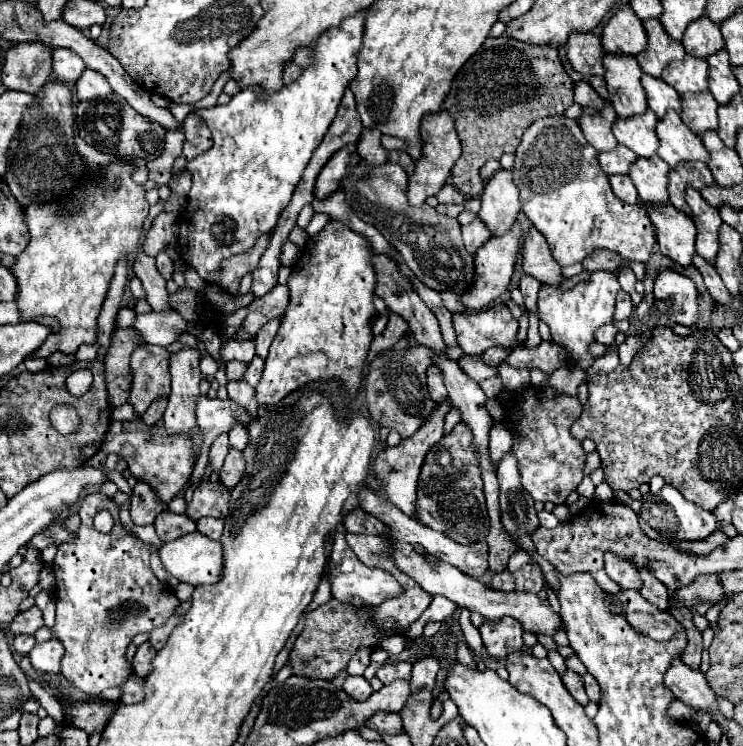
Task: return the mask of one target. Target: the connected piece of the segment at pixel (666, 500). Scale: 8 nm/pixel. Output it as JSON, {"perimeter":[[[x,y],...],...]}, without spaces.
{"perimeter":[[[663,485],[663,489],[659,493],[643,495],[639,501],[629,497],[629,501],[625,505],[629,505],[637,513],[643,533],[649,539],[655,539],[655,541],[661,541],[661,543],[699,541],[699,539],[709,537],[715,531],[715,527],[717,527],[713,513],[709,513],[709,511],[697,507],[695,503],[683,499],[683,495],[671,485]]]}

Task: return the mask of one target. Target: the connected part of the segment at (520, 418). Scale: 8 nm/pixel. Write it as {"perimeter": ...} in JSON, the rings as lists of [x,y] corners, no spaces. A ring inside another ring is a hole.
{"perimeter":[[[527,387],[513,393],[513,401],[505,405],[505,425],[515,435],[513,453],[519,459],[521,483],[537,501],[553,501],[555,505],[565,503],[567,495],[577,489],[583,479],[585,451],[581,441],[577,441],[569,429],[573,421],[581,415],[583,407],[579,399],[557,393],[555,389]],[[521,407],[521,409],[513,409]]]}

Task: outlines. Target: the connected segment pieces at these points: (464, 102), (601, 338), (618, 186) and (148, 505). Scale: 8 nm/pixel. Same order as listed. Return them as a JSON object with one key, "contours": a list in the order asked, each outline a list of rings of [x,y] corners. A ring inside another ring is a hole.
{"contours":[[[[489,37],[459,69],[443,103],[443,107],[455,115],[455,125],[463,145],[463,155],[451,171],[455,189],[463,195],[477,197],[477,171],[489,159],[501,159],[503,153],[515,153],[523,131],[535,119],[563,113],[573,103],[571,85],[571,77],[559,59],[557,47],[531,45],[513,37]]],[[[607,323],[603,327],[599,327],[599,331],[595,331],[595,339],[599,343],[605,343],[605,345],[613,345],[615,343],[615,335],[617,335],[617,327],[615,323]]],[[[611,175],[609,181],[611,181],[613,193],[615,193],[621,201],[631,203],[631,205],[633,205],[633,203],[639,203],[637,189],[635,189],[635,185],[631,183],[631,177],[629,177],[629,175]]],[[[137,481],[133,487],[131,497],[131,519],[137,525],[149,525],[155,521],[155,517],[163,511],[167,511],[169,505],[157,497],[157,493],[151,489],[151,485]]]]}

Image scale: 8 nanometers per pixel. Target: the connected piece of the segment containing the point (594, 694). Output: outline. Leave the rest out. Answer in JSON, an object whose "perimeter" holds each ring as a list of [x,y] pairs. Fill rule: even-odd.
{"perimeter":[[[585,673],[583,677],[583,685],[585,685],[585,691],[587,691],[587,697],[591,699],[591,701],[597,701],[601,695],[599,695],[599,685],[597,685],[597,679],[593,677],[593,675],[589,675],[589,673]]]}

